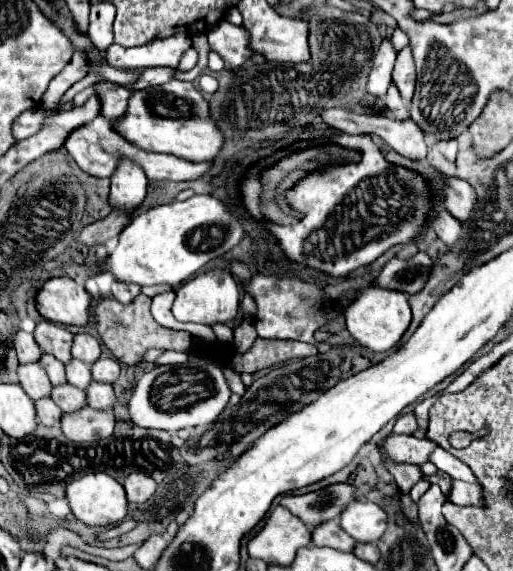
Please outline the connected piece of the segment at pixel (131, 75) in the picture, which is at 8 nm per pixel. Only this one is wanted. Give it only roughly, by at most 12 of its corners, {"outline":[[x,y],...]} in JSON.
{"outline":[[108,64],[98,72],[89,72],[63,95],[69,102],[80,91],[99,81],[123,86],[135,84],[141,68],[121,71]]}

